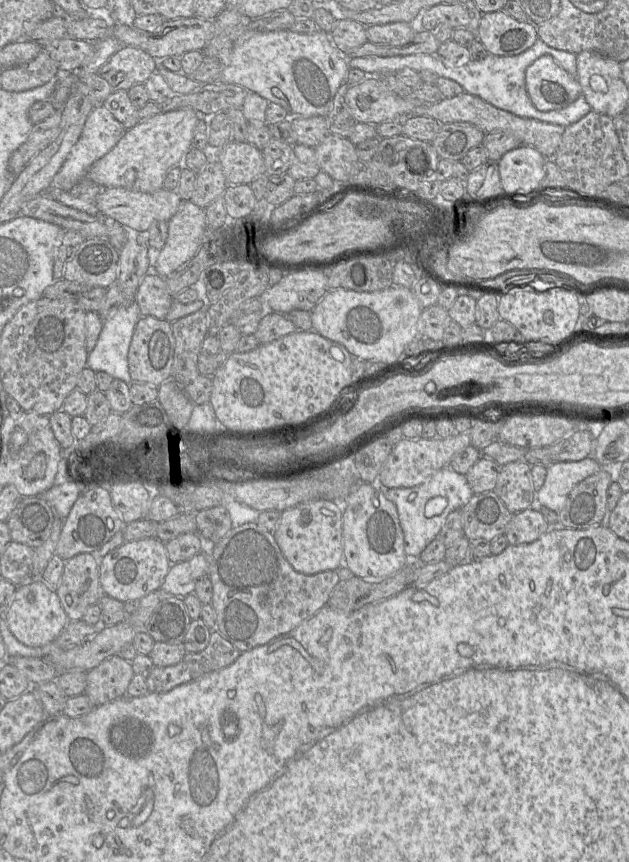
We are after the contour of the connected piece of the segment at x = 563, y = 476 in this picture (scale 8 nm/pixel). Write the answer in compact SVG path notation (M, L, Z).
M591 456L579 461L552 462L547 466L544 484L536 492L536 503L559 513L572 489L603 467Z

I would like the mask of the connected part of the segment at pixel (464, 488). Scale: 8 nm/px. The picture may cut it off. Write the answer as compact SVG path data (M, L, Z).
M444 467L421 485L410 488L380 486L380 491L396 505L408 561L418 560L425 547L437 538L447 516L452 511L465 506L474 495L466 475L460 474L450 467Z

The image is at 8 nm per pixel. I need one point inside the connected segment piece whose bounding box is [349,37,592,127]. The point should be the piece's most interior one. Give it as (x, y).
(499, 80)

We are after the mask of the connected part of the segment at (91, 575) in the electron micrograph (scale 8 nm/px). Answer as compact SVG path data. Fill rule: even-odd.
M85 552L65 561L56 593L69 621L82 620L87 608L102 597L96 558Z

